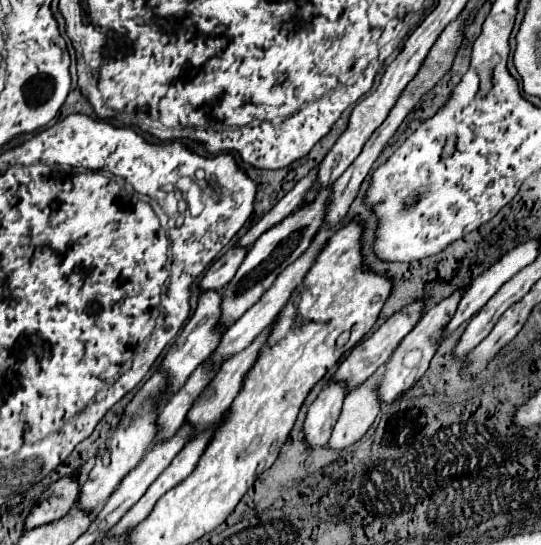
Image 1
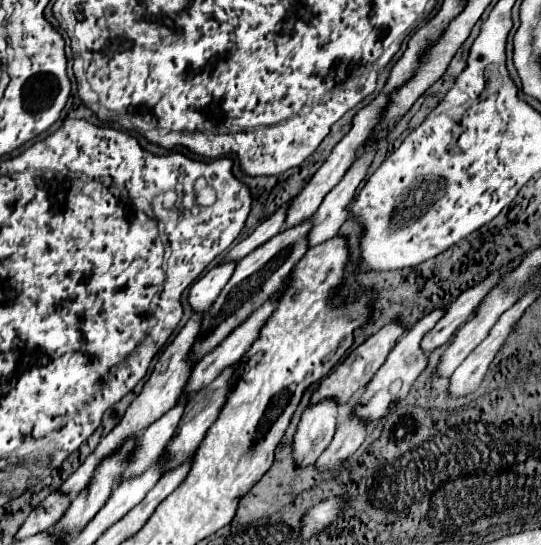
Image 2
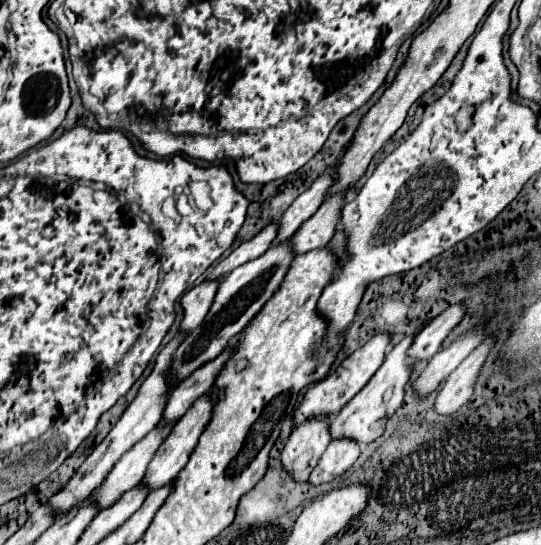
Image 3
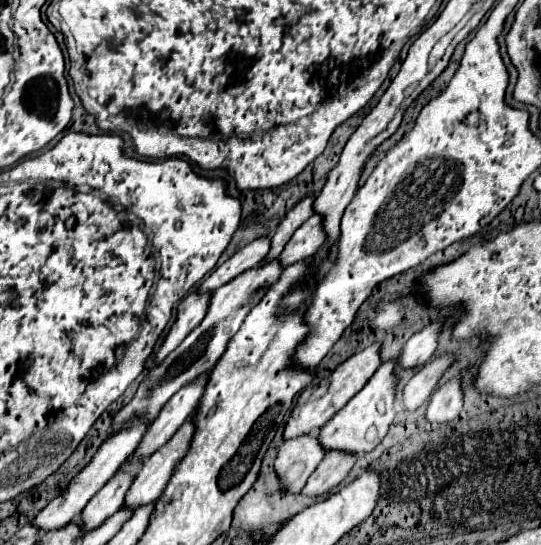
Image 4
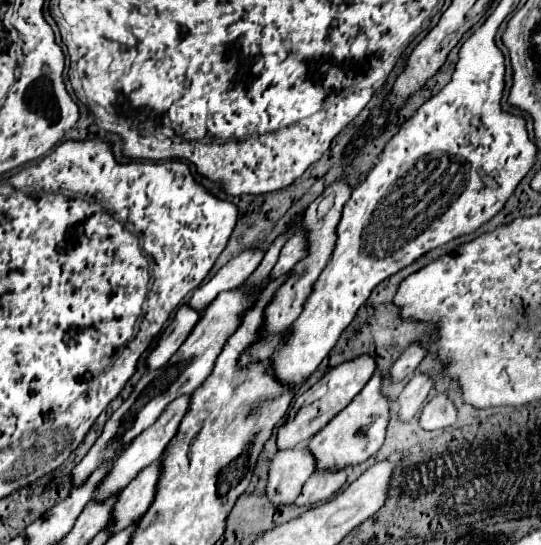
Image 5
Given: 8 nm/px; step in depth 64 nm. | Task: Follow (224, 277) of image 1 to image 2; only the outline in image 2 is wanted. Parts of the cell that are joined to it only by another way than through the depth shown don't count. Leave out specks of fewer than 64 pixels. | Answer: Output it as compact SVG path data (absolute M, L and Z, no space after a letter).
M222 262L214 266L212 270L208 270L198 282L194 282L194 286L190 288L190 296L188 296L190 306L210 308L214 300L218 298L218 294L222 292L222 288L226 286L226 282L230 280L234 268L236 268L236 262Z

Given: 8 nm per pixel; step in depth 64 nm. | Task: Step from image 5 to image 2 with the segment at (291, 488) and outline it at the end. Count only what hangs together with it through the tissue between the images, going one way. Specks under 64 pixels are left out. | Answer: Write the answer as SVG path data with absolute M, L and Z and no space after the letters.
M320 400L306 408L294 434L294 452L300 464L314 464L328 448L338 424L338 408L336 400Z

